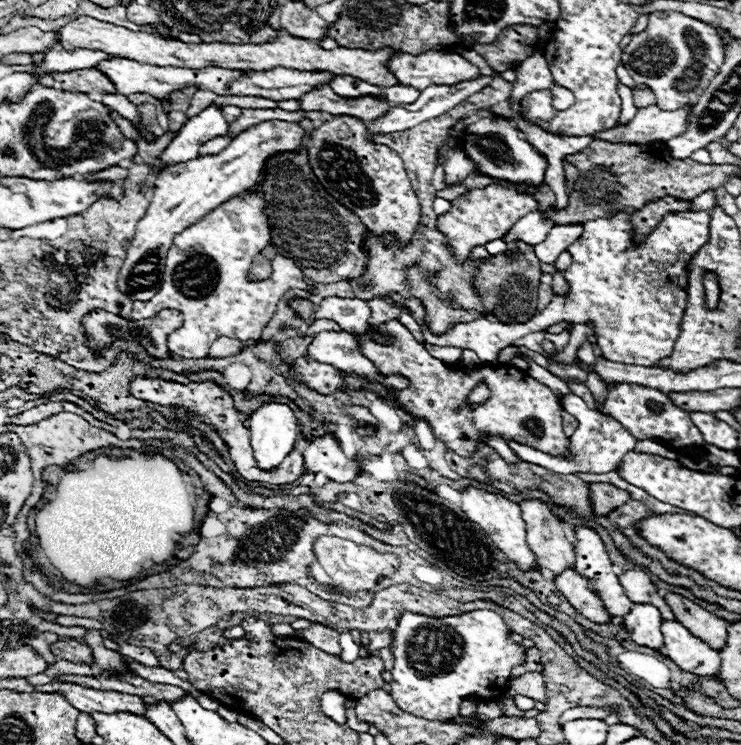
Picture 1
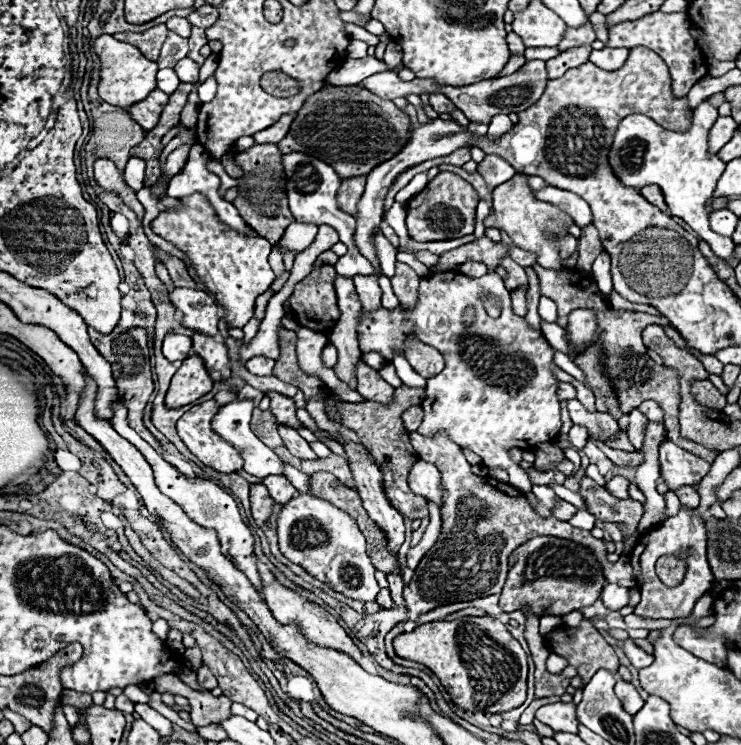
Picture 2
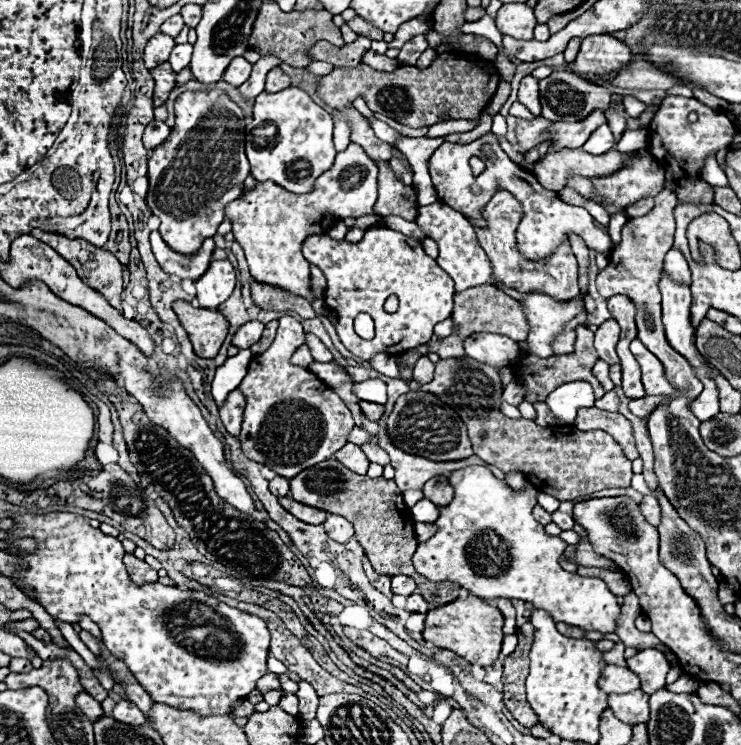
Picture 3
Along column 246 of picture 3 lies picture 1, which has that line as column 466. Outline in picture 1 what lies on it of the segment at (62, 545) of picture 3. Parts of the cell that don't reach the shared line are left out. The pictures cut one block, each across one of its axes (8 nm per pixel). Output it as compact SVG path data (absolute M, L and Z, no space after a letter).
M472 610L462 616L448 618L424 618L420 614L402 614L398 622L398 632L392 642L394 668L392 668L392 698L400 710L408 710L420 718L428 720L448 720L456 718L460 704L466 696L480 700L496 700L508 688L508 674L512 666L524 662L526 646L508 644L510 632L504 620L490 610Z

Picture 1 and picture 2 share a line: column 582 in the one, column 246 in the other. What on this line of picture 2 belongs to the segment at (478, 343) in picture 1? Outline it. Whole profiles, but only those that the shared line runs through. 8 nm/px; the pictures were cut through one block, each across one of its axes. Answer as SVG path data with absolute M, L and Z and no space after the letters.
M192 194L190 198L180 198L180 208L168 208L160 212L150 228L154 234L162 236L174 244L182 254L182 262L196 270L198 280L206 286L208 294L226 310L224 322L228 328L244 328L244 324L254 316L254 304L260 294L264 294L274 282L276 274L270 270L268 254L272 244L260 234L238 234L234 228L218 222L210 200L204 194Z

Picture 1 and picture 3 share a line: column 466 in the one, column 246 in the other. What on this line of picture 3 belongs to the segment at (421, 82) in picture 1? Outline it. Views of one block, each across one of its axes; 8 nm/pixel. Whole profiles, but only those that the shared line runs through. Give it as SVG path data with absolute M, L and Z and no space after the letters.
M238 56L230 62L222 78L232 86L240 86L242 82L246 82L246 78L250 78L250 70L252 70L252 64L246 62L242 56Z

